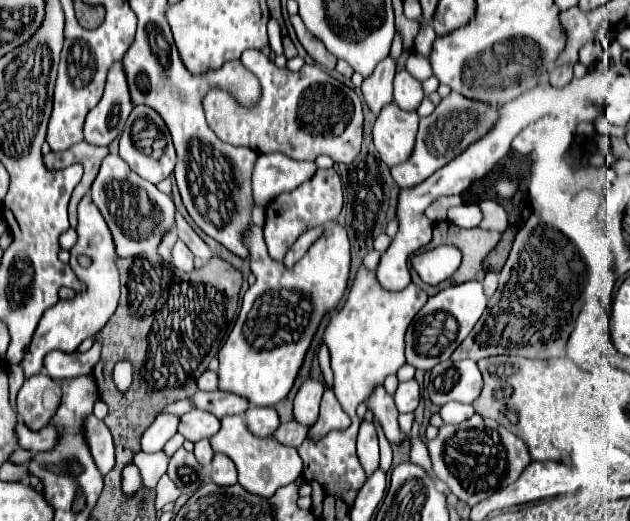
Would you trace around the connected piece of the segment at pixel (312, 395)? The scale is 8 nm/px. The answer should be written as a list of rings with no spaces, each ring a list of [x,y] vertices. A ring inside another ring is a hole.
[[[312,377],[300,385],[294,397],[294,421],[296,423],[306,425],[306,427],[312,427],[316,423],[322,393],[324,393],[324,383]]]

